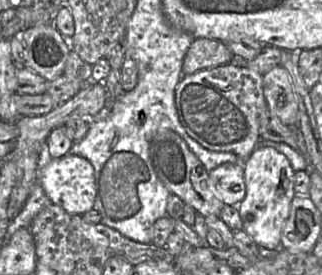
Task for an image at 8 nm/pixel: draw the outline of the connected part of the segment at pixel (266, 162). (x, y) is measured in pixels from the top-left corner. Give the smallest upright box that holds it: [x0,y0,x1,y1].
[236,145,295,250]

